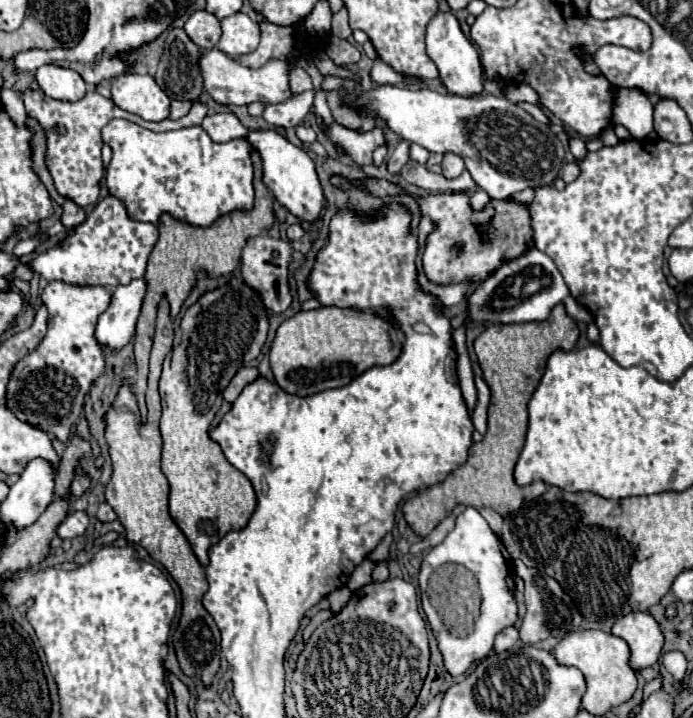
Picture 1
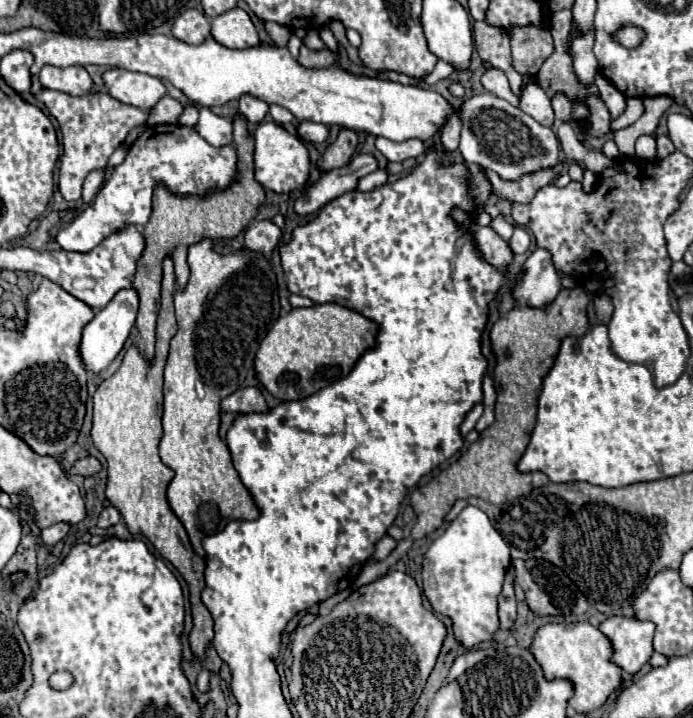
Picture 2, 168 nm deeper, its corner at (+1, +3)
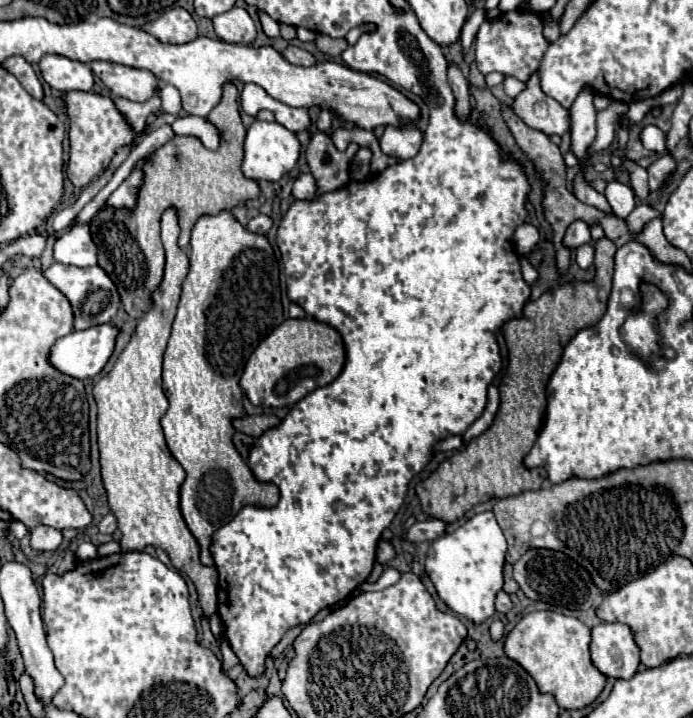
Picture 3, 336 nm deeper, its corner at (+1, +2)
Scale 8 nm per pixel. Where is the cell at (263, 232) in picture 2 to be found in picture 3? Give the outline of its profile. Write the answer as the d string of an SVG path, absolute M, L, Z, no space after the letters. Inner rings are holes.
M257 215L257 217L253 217L249 223L247 223L247 229L249 231L255 231L255 233L261 233L261 235L265 235L269 229L271 229L271 225L273 225L273 221L271 221L271 217L269 215Z

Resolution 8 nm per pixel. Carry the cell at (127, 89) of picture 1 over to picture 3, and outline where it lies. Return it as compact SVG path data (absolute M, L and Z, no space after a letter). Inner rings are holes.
M91 61L89 67L115 97L125 97L129 101L141 103L155 95L157 77L151 71L109 61Z

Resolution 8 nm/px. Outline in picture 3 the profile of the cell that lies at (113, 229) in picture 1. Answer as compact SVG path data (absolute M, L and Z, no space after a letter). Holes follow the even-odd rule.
M53 263L45 271L45 277L69 299L69 303L73 307L73 315L75 315L75 323L73 323L75 331L109 323L115 317L115 313L117 313L117 309L121 305L115 285L111 283L111 279L105 275L105 271L101 267L85 267L85 269L81 269L81 267Z

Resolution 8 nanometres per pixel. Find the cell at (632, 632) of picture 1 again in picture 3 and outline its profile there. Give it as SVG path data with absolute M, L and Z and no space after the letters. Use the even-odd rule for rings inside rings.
M599 623L591 629L591 661L613 679L629 679L639 667L639 647L627 625Z

